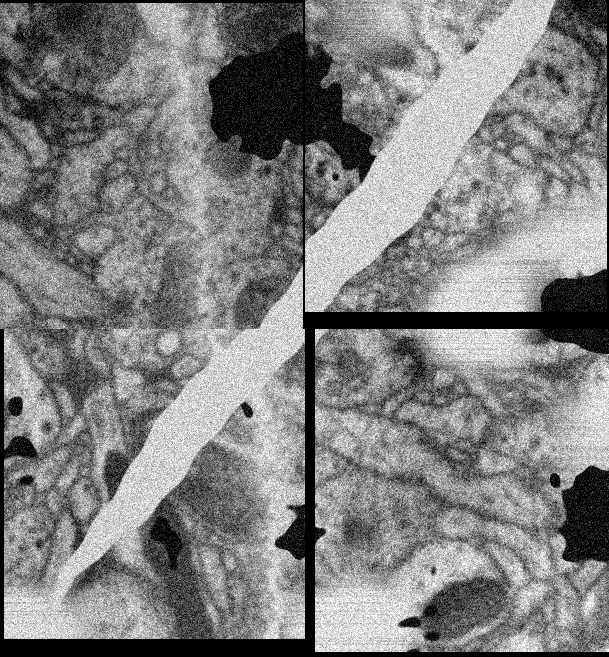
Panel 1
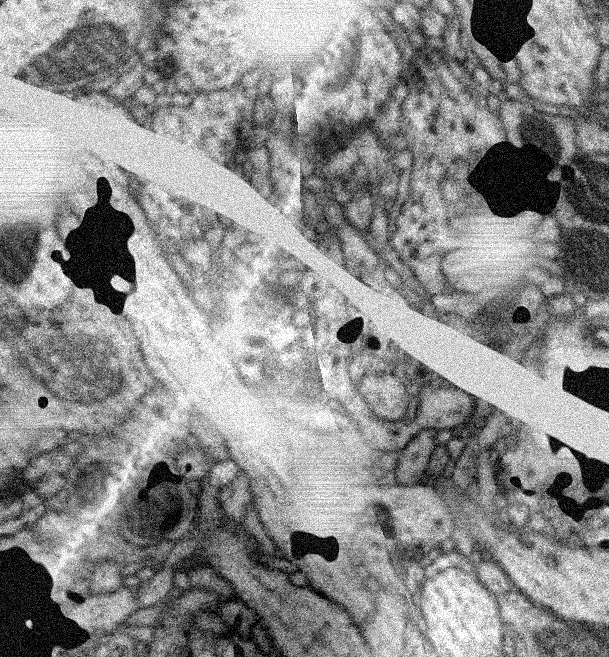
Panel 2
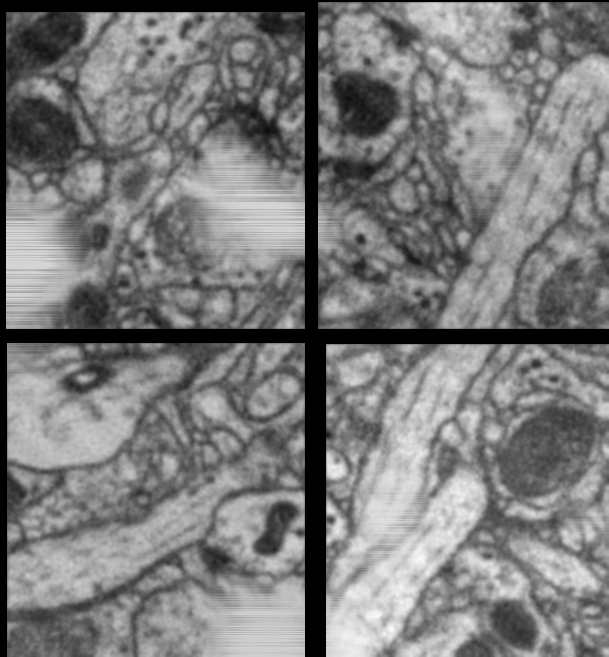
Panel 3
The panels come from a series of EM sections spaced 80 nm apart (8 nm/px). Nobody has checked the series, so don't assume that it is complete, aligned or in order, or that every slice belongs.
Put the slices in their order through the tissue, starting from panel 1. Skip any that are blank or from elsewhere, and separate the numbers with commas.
1, 2, 3

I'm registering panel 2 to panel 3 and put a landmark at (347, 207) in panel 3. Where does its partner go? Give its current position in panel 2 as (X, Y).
(333, 180)

